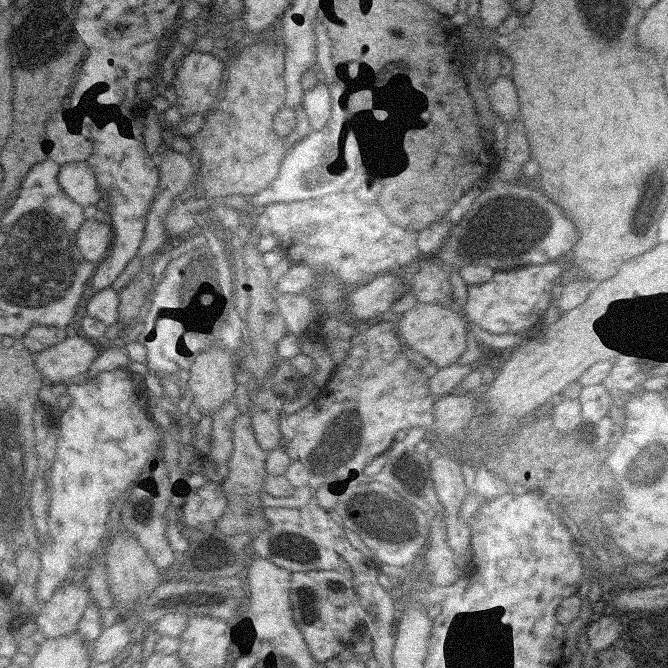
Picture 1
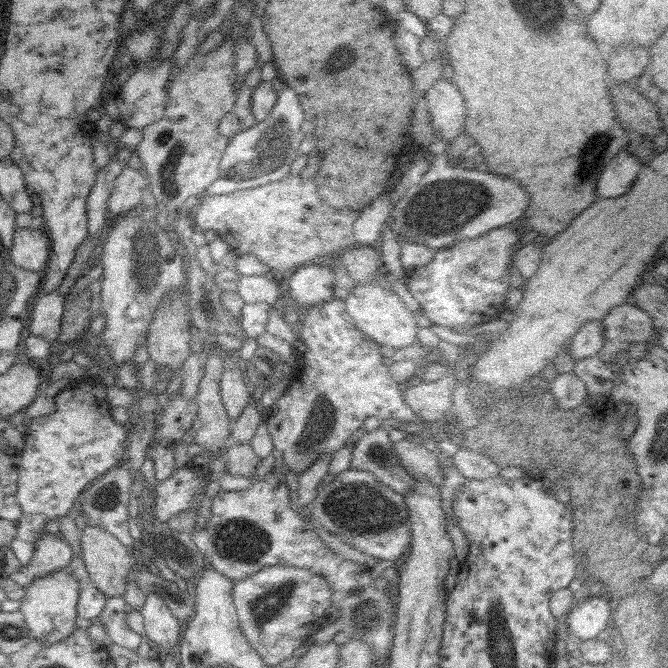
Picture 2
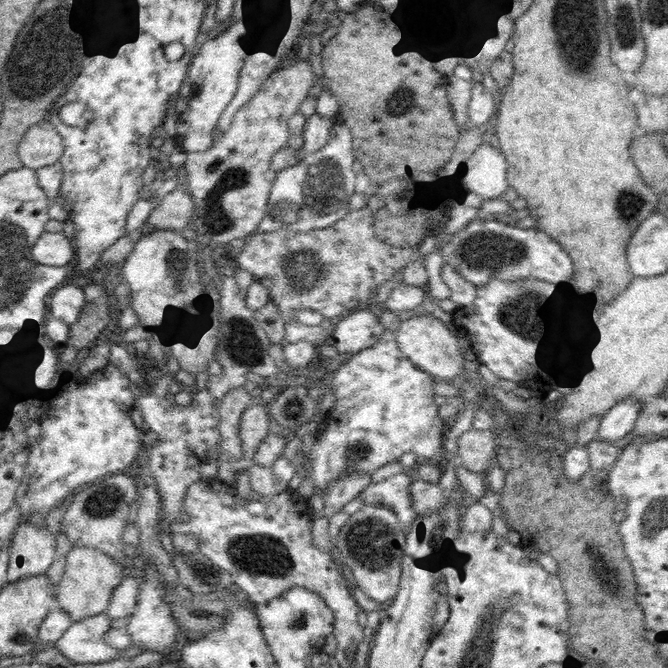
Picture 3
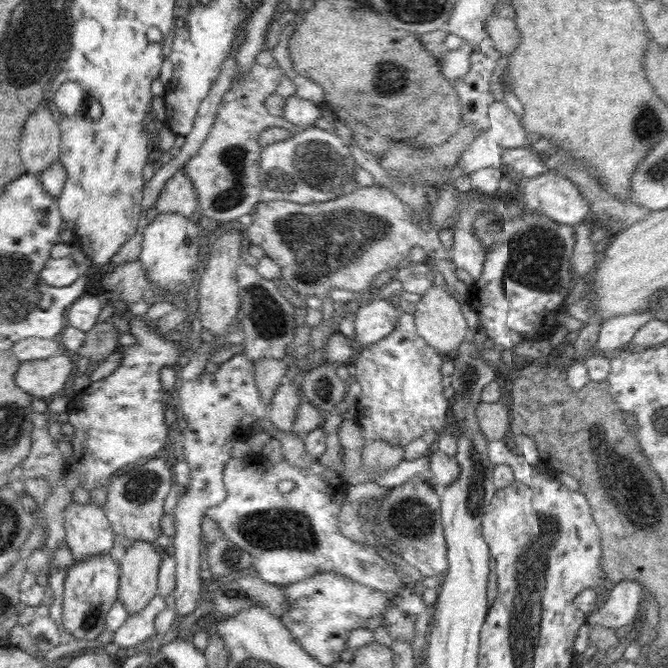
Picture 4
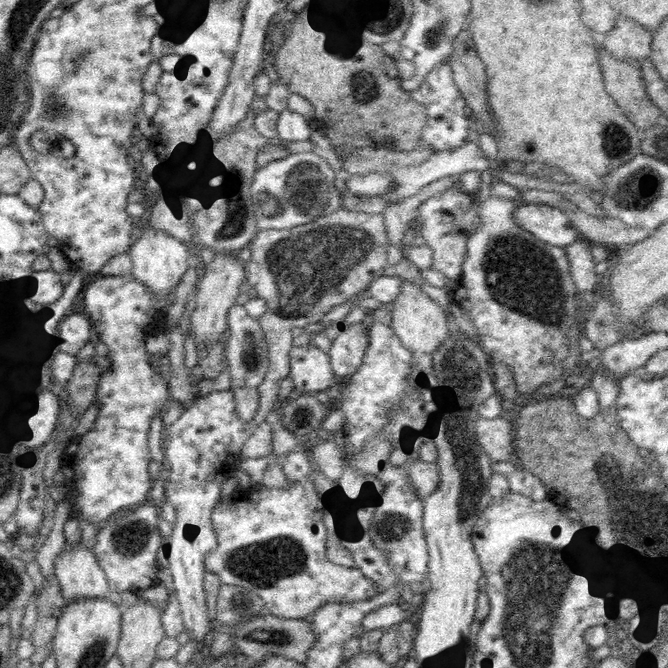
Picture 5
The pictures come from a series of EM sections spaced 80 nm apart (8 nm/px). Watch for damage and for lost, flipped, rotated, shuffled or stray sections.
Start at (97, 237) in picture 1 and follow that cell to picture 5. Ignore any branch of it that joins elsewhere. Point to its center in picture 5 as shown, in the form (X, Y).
(44, 287)

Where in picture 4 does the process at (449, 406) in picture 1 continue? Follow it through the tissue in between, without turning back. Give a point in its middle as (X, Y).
(494, 420)

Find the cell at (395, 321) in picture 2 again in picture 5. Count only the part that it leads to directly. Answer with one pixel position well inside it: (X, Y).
(420, 324)

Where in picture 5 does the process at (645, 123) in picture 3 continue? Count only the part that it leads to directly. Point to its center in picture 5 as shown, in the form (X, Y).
(627, 40)

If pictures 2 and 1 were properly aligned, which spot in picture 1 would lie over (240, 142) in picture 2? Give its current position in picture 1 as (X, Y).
(298, 142)

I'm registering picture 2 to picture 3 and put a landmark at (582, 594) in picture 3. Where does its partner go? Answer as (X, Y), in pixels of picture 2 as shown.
(593, 518)

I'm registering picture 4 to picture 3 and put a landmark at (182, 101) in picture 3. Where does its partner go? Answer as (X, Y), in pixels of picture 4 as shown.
(165, 86)

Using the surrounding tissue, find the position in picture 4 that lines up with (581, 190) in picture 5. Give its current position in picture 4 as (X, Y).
(601, 164)

